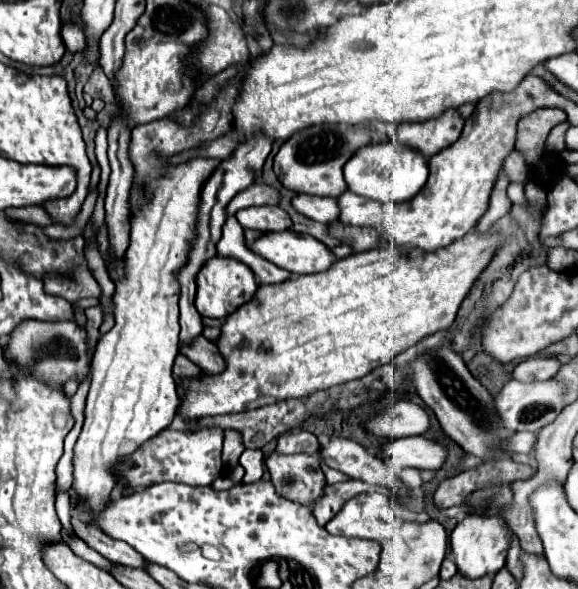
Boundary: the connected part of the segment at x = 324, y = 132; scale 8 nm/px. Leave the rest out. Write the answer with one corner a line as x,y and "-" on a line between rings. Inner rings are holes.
372,121
372,125
368,123
360,123
360,125
346,125
346,123
322,123
322,125
312,125
308,129
302,129
298,133
294,133
276,153
274,157
274,173
278,175
278,179
282,181
282,185
286,189
292,189
296,193
308,193
308,195
322,195
322,197
338,197
346,191
346,181
342,175
342,169
346,165
346,161
356,153
356,149
364,147
364,145
374,145
374,143
382,143
388,141
390,133
388,133
388,123
382,121

